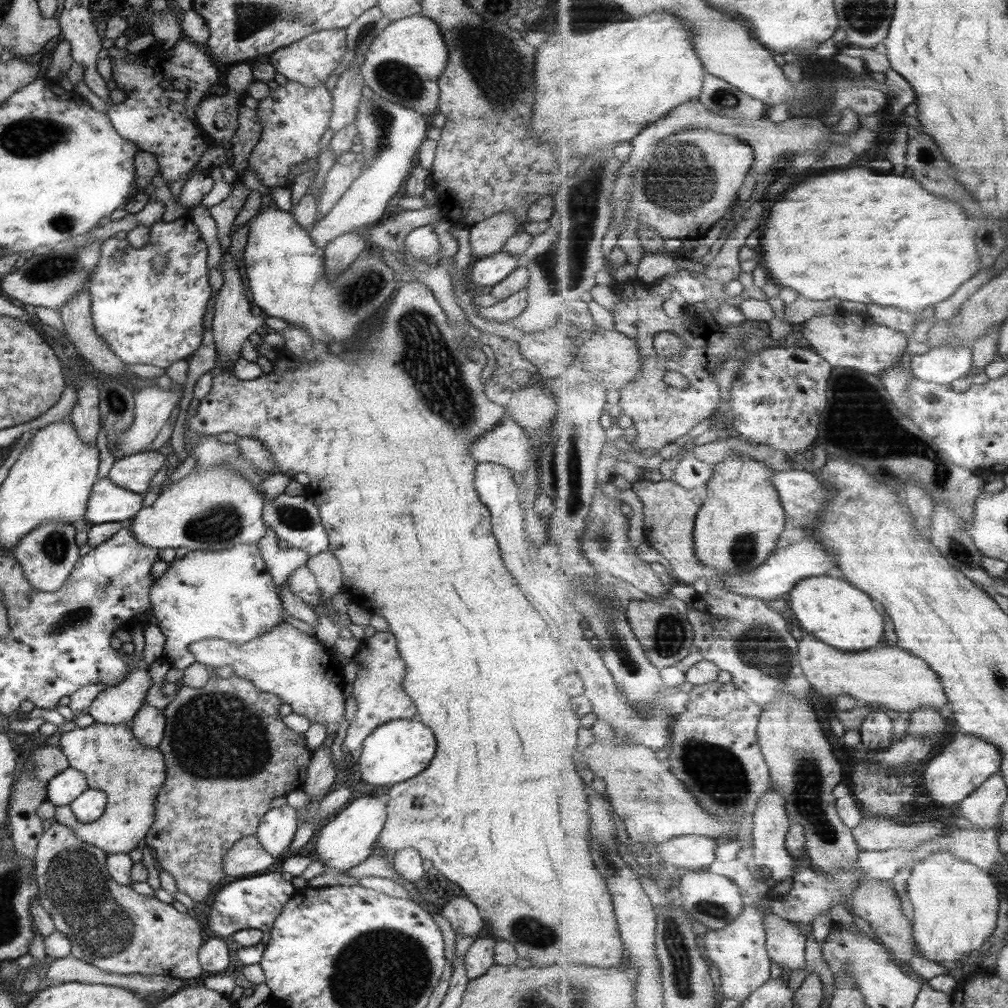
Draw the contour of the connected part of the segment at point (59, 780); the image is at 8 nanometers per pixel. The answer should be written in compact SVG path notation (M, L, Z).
M67 767L59 774L53 775L47 782L46 801L55 806L67 806L74 798L88 789L86 778L77 770Z

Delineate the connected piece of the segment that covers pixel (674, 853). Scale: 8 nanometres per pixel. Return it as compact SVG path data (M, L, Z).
M687 835L675 837L658 845L659 855L656 857L657 864L671 864L679 868L699 868L706 870L715 862L715 850L717 842L715 837Z

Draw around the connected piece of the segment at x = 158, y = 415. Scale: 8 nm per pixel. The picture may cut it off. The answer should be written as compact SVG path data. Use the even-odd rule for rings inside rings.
M171 383L171 389L163 390L156 385L144 387L134 393L134 414L133 422L127 426L125 432L121 432L121 436L117 436L115 440L115 449L119 455L132 455L145 451L155 440L155 437L161 430L161 426L167 422L171 414L171 410L180 402L181 396L185 391L177 391L174 384Z

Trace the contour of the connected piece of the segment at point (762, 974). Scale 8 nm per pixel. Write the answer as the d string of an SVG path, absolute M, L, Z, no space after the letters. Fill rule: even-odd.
M745 905L745 912L735 922L721 930L708 929L702 942L706 949L705 958L720 971L722 996L744 1003L749 995L760 989L772 978L772 959L768 956L765 914L757 906Z

